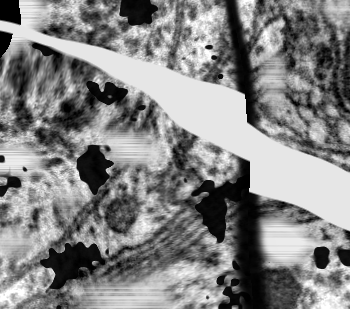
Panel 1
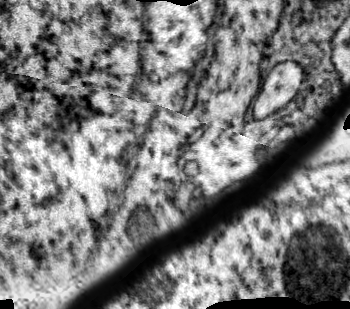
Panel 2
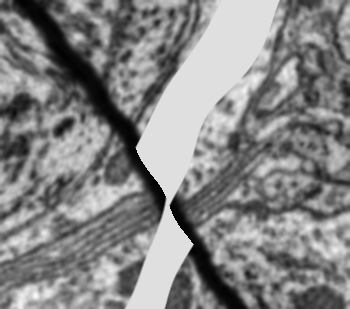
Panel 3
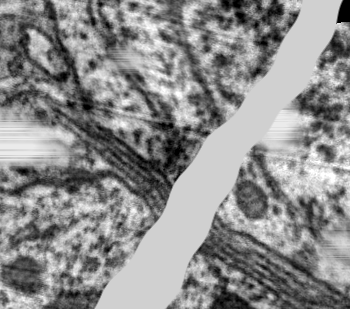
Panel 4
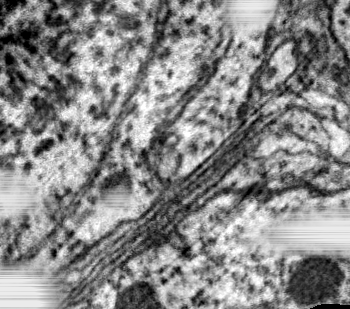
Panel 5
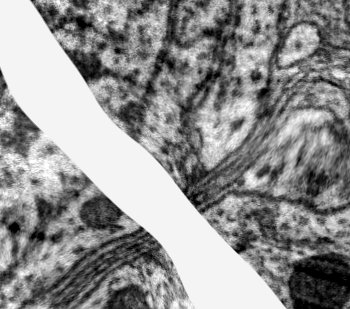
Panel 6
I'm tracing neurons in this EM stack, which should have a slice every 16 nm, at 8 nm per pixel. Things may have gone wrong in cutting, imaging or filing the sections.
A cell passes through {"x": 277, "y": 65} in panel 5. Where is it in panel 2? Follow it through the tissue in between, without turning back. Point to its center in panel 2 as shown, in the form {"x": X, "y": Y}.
{"x": 281, "y": 87}

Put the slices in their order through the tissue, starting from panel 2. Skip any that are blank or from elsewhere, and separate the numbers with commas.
2, 6, 1, 5, 3, 4

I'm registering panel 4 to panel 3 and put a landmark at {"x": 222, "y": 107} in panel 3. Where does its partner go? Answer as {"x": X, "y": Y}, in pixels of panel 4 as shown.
{"x": 97, "y": 64}

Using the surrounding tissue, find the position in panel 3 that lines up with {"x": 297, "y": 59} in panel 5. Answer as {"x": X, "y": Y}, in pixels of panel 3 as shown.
{"x": 302, "y": 75}

